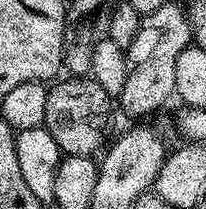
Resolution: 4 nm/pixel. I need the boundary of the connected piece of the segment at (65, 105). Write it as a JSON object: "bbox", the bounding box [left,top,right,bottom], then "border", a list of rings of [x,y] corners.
{"bbox":[44,75,112,157],"border":[[[70,75],[65,79],[67,81],[55,80],[49,86],[44,128],[50,132],[52,139],[56,139],[59,150],[65,156],[94,157],[107,144],[106,128],[110,125],[112,98],[89,75]]]}

